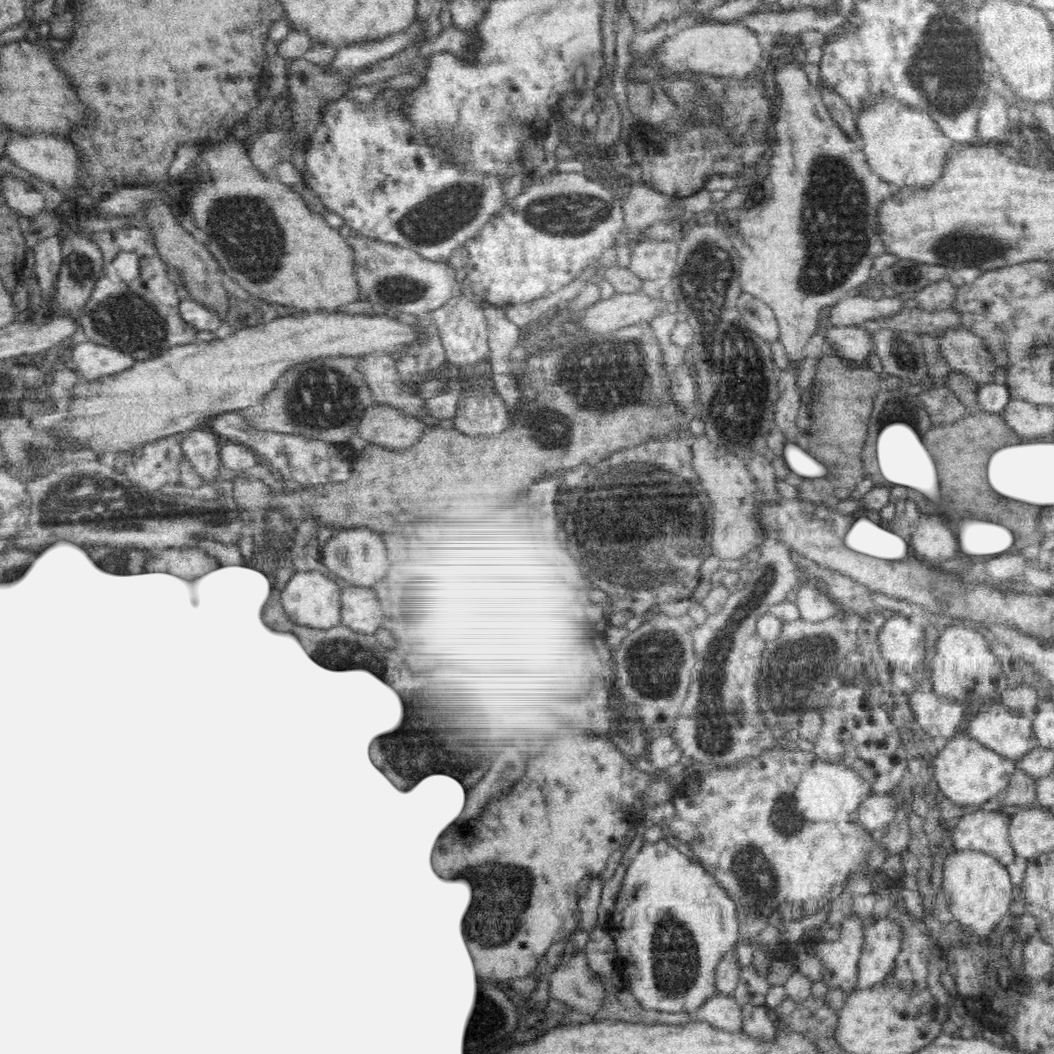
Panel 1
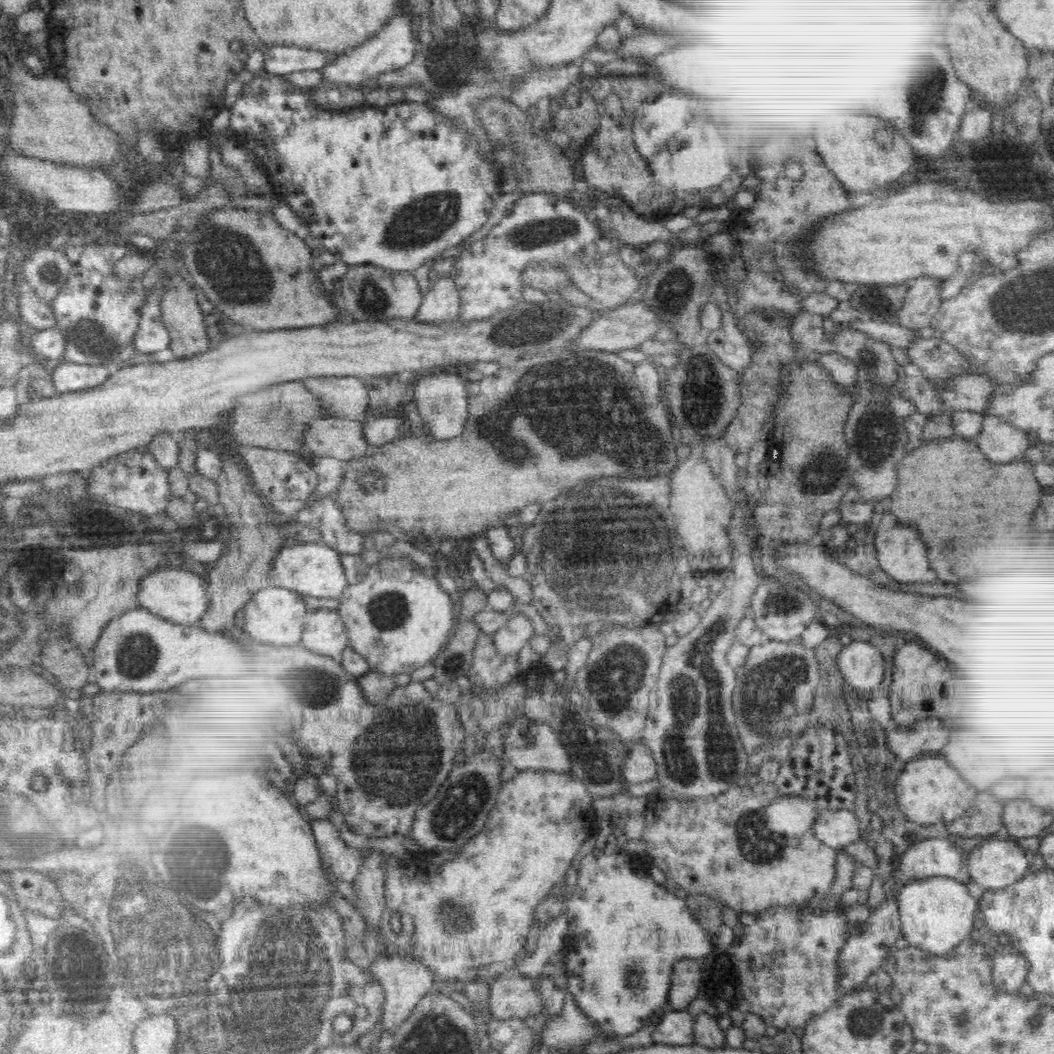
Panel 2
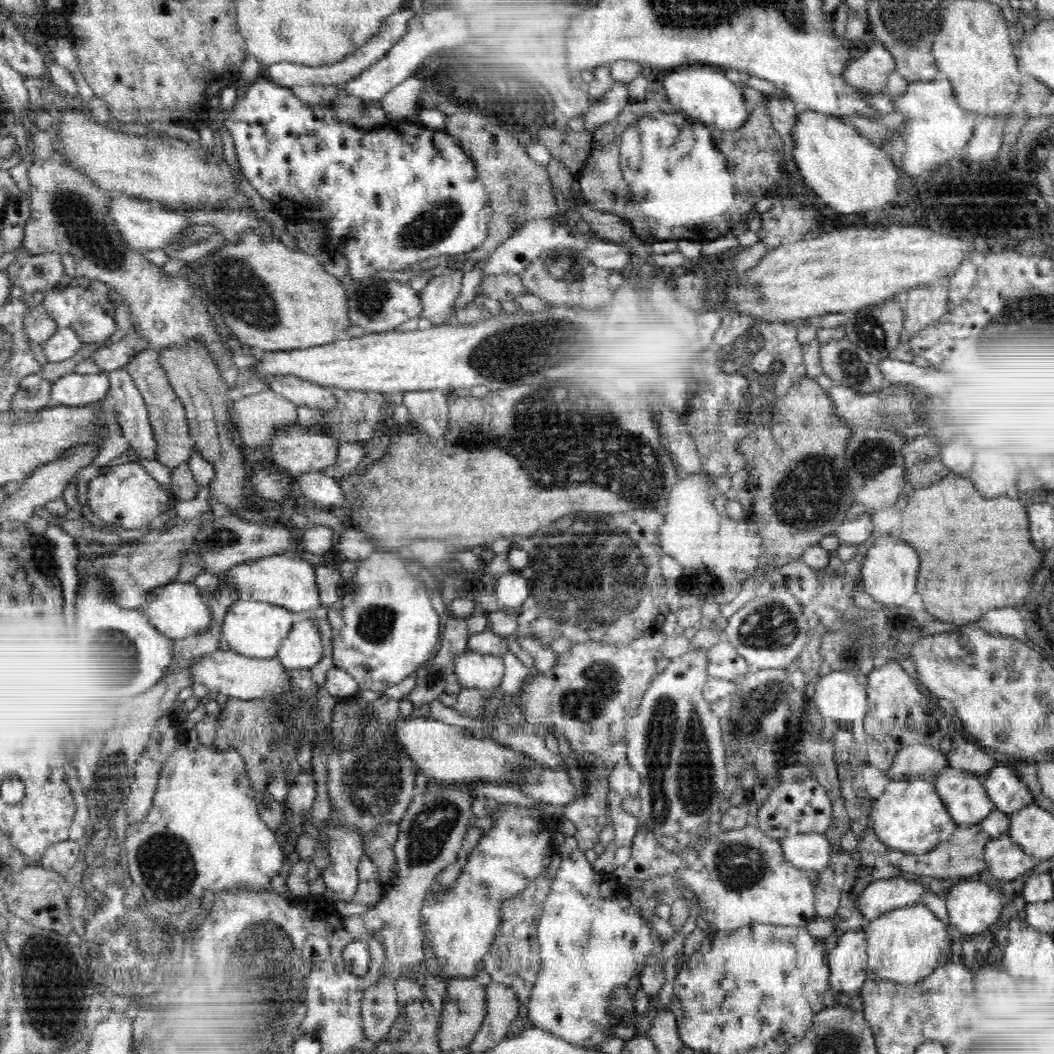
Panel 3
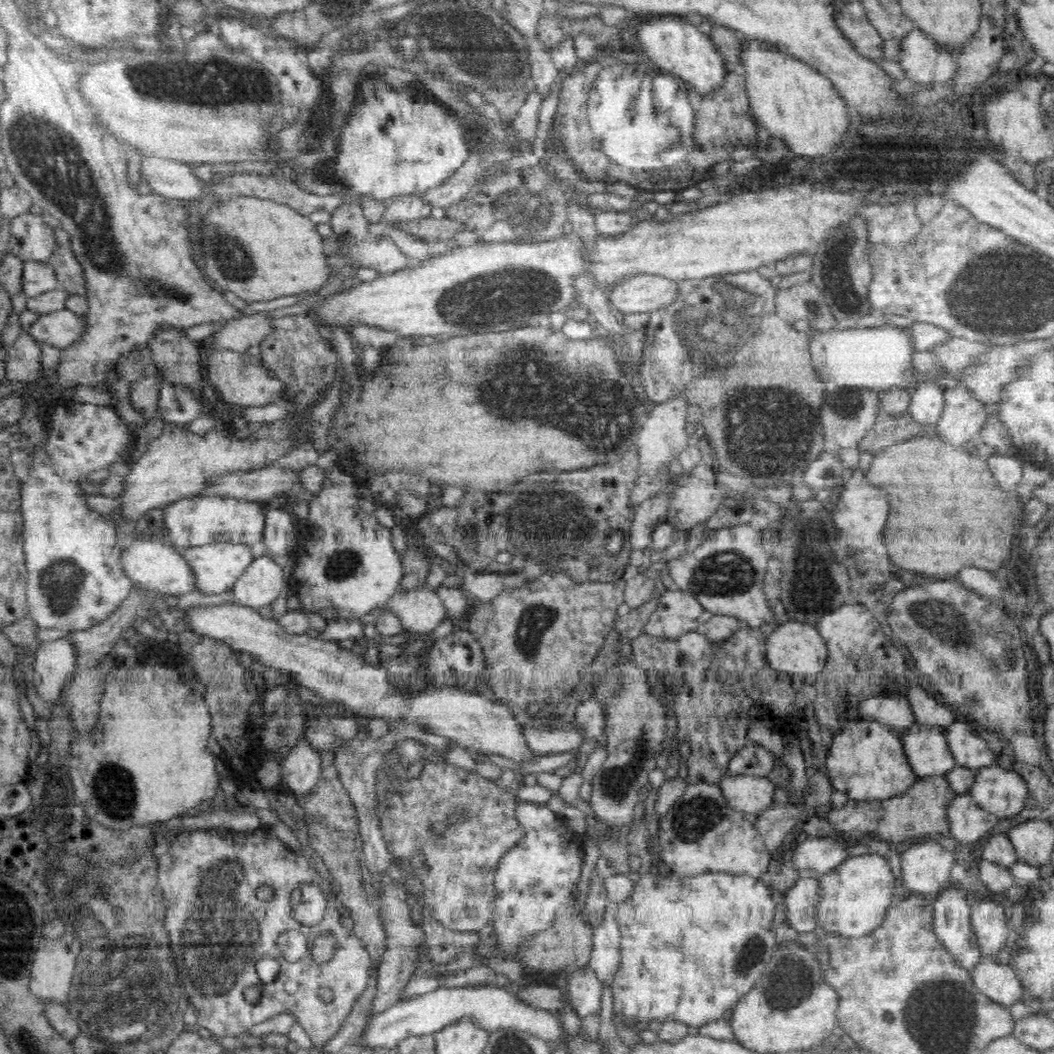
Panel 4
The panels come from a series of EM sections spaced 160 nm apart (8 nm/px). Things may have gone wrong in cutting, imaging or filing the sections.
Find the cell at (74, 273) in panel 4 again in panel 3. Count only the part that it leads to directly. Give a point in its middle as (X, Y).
(175, 445)

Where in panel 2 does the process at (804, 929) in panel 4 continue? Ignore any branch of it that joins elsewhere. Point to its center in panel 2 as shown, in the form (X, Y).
(865, 954)

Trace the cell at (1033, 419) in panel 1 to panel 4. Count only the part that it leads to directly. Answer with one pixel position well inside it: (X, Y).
(963, 416)

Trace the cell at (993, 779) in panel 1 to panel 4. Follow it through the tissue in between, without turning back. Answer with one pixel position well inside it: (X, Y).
(868, 762)

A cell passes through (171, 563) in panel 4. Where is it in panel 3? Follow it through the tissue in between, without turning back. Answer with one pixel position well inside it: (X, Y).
(179, 612)

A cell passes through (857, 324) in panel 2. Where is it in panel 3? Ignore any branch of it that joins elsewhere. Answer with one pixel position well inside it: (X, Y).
(937, 383)

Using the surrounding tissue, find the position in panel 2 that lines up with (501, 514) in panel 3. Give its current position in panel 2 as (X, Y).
(516, 489)

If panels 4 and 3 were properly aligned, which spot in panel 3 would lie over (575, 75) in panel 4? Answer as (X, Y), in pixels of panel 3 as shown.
(609, 123)

